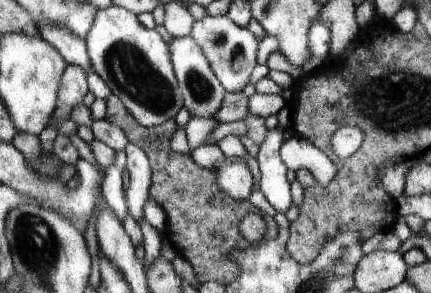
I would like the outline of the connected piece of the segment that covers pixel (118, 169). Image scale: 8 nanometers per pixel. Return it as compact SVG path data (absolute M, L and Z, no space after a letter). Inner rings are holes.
M118 149L116 157L114 157L114 163L108 168L104 168L104 181L102 181L103 191L102 195L106 199L106 202L116 213L116 217L124 223L124 217L126 217L126 201L124 200L122 175L127 169L127 158L122 149Z

